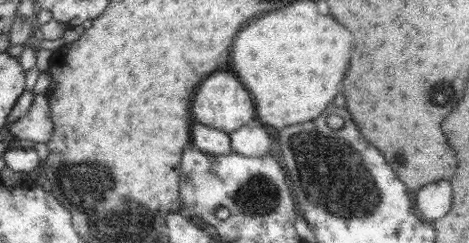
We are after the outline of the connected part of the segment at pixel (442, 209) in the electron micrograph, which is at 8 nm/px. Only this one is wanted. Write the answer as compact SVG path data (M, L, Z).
M441 179L437 183L427 183L416 191L415 203L418 215L425 220L439 219L447 215L453 203L451 183Z

